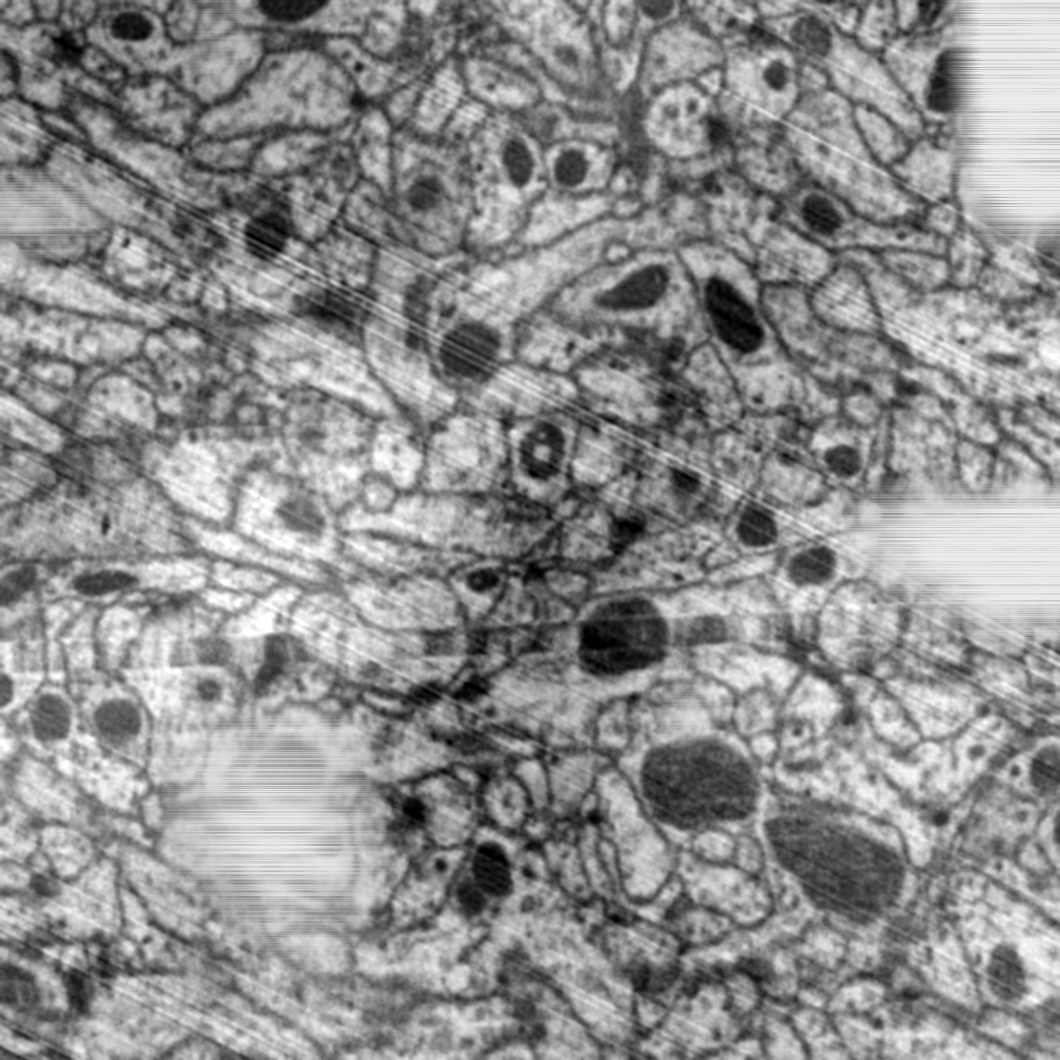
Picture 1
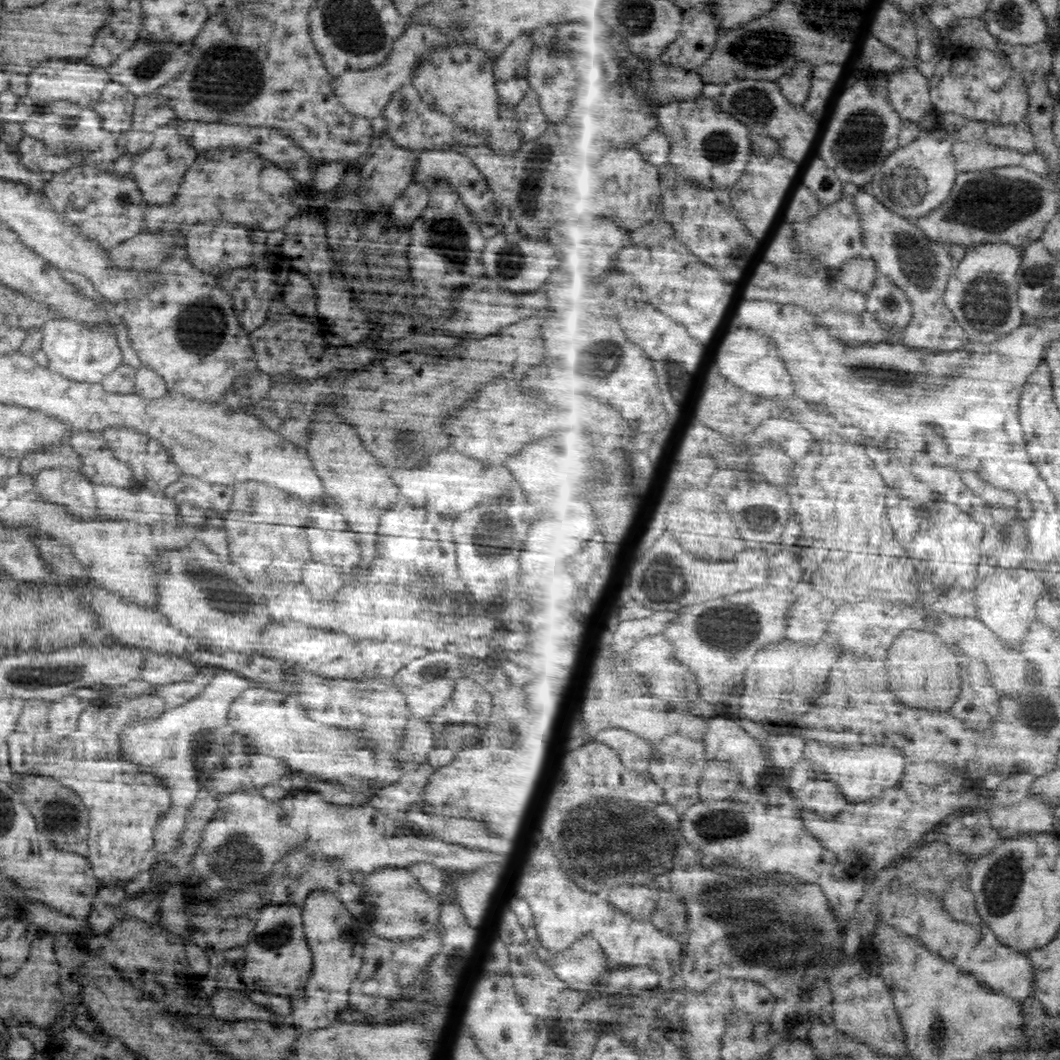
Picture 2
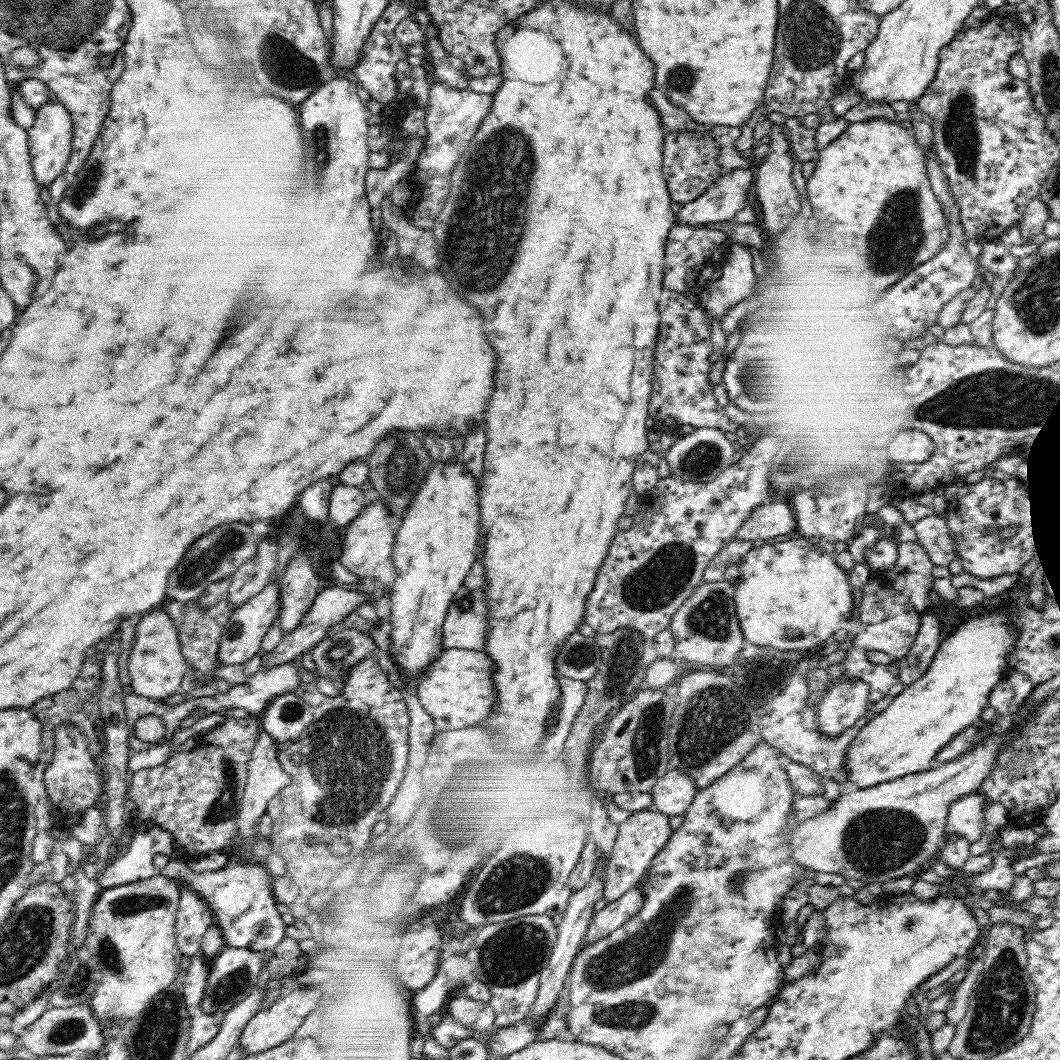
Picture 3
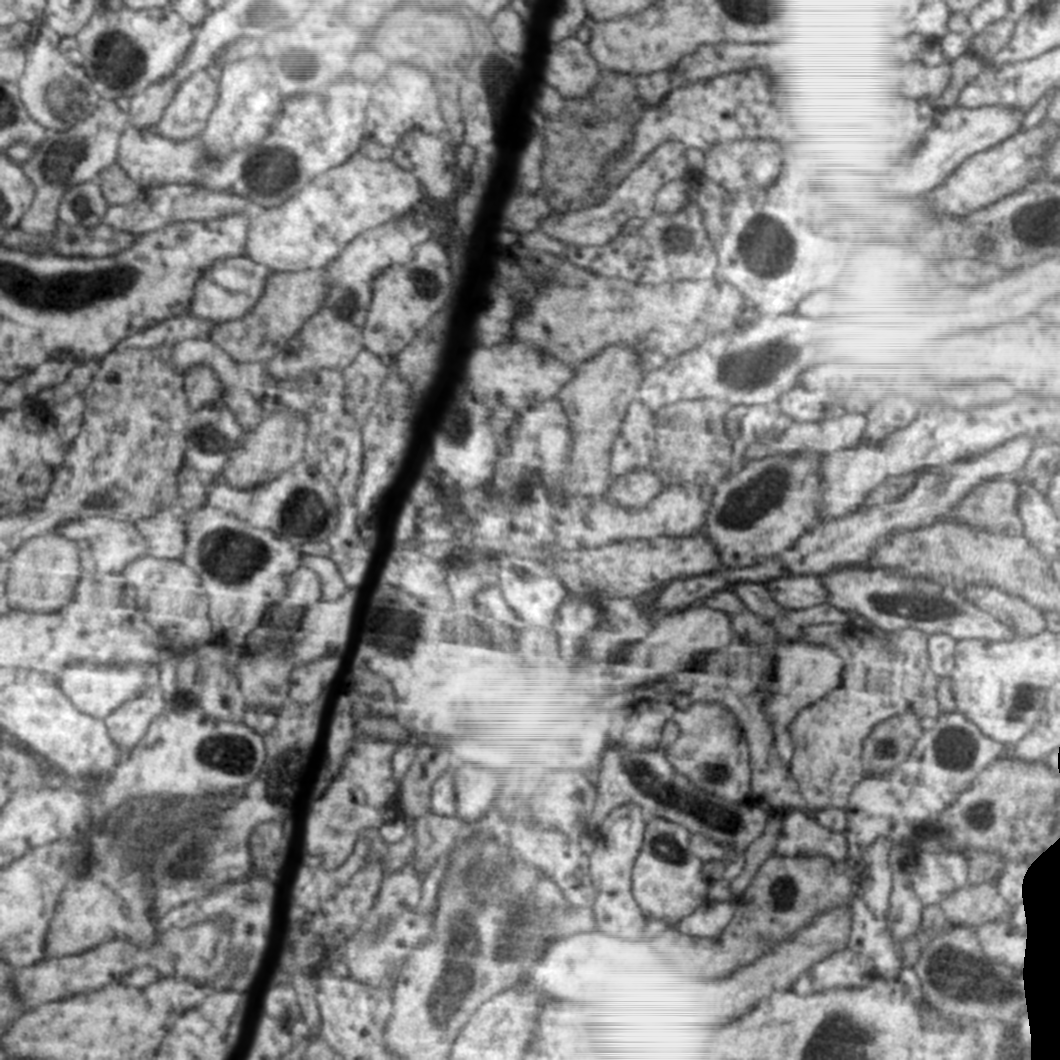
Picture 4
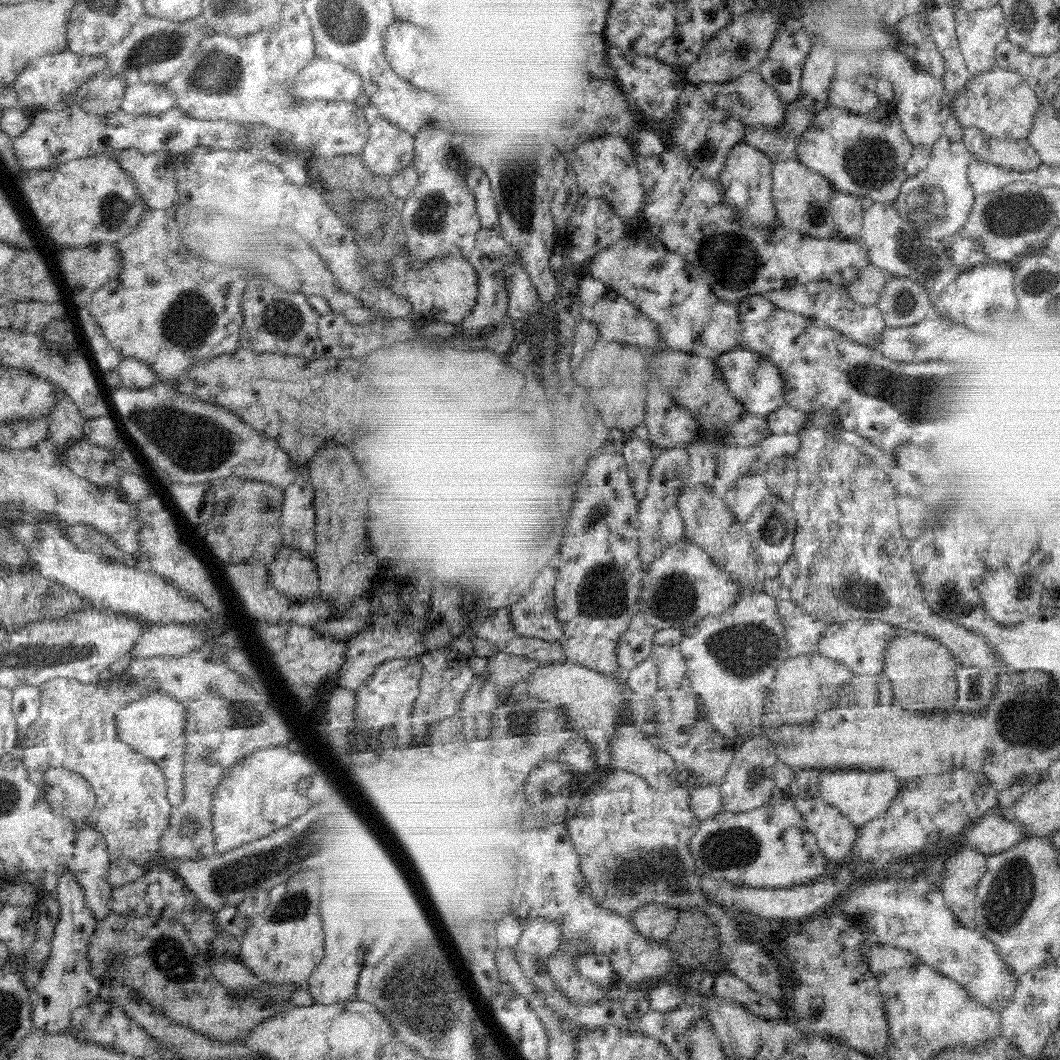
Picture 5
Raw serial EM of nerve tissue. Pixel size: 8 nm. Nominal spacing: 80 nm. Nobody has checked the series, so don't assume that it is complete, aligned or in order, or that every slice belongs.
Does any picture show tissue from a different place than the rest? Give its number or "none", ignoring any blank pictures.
3

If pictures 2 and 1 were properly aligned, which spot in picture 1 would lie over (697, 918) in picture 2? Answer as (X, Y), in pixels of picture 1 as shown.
(780, 860)

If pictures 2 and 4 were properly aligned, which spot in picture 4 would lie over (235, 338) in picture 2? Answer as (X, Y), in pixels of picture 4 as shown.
(733, 257)

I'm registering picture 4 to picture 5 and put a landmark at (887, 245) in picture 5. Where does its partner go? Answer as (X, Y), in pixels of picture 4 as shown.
(99, 142)

